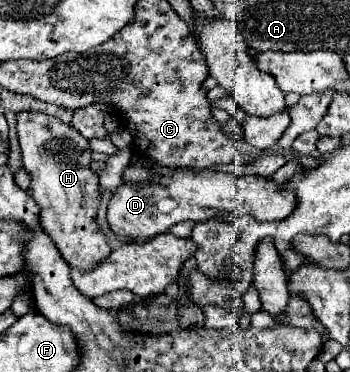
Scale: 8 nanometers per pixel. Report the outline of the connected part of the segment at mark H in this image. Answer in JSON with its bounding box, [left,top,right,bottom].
[16,112,110,270]

